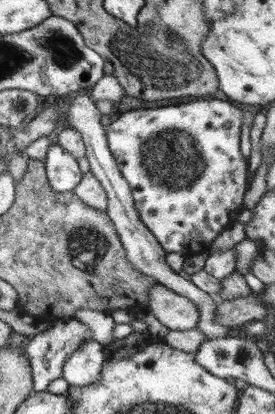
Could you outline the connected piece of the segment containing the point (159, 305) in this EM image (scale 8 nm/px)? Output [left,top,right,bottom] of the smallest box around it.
[148,284,200,331]

